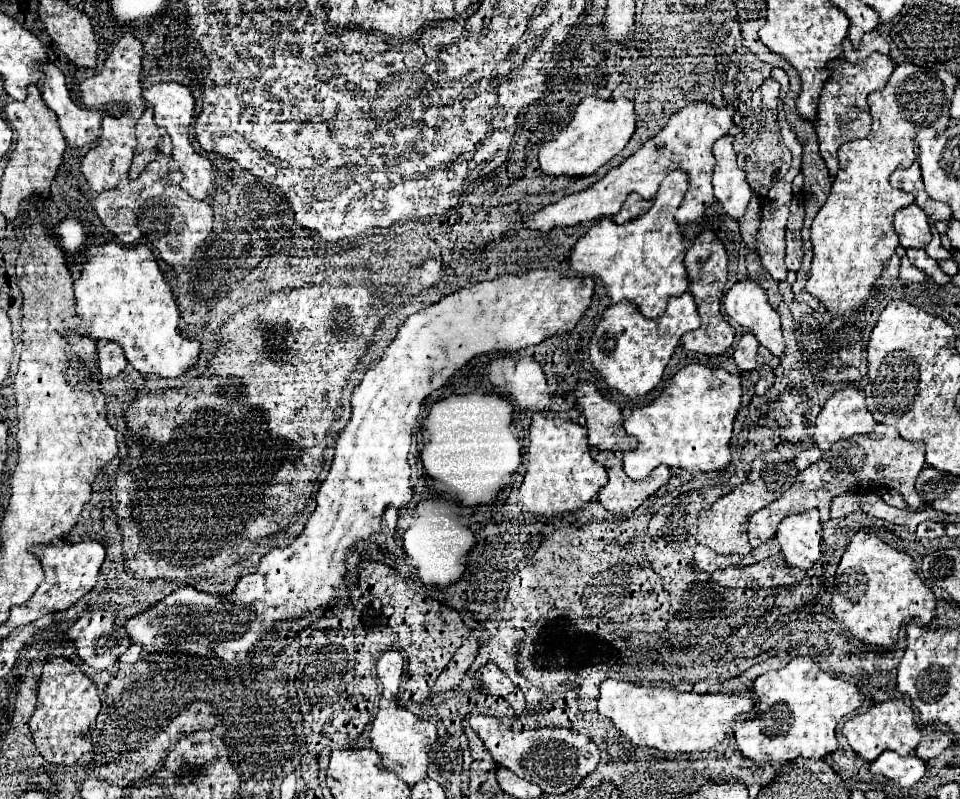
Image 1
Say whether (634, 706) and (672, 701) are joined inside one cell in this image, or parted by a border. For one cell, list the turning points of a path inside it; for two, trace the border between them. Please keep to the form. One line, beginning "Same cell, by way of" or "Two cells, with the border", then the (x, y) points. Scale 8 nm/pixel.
Same cell, by way of (653, 704)

